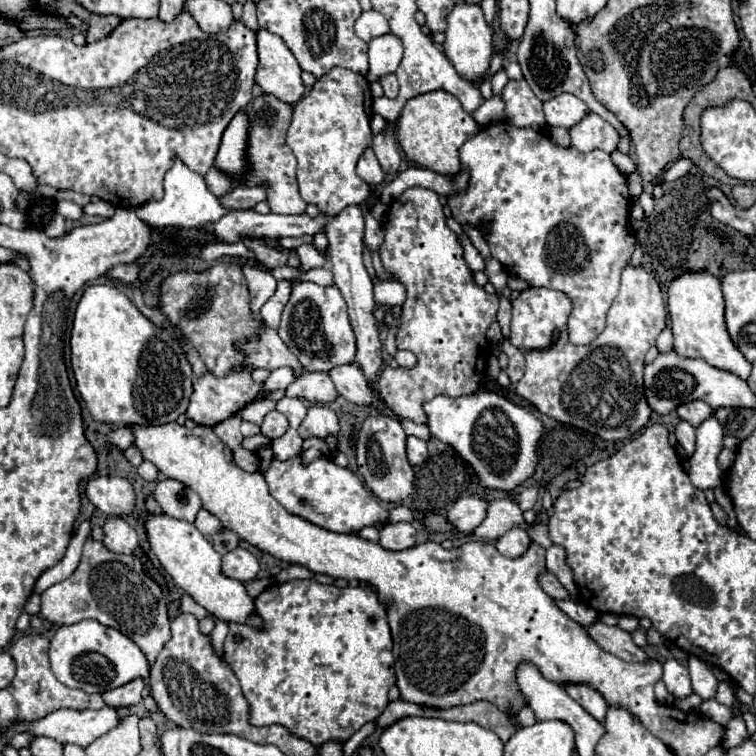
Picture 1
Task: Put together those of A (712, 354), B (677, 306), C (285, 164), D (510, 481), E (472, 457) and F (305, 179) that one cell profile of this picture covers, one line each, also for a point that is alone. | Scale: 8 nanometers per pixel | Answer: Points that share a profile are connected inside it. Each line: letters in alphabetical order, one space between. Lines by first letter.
A B
C
D E
F

